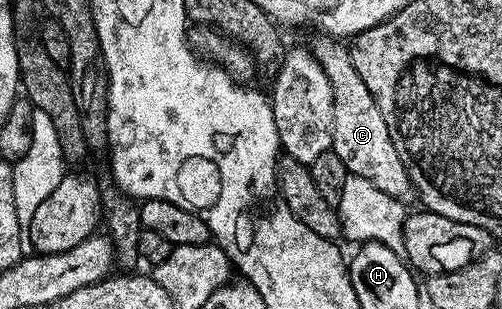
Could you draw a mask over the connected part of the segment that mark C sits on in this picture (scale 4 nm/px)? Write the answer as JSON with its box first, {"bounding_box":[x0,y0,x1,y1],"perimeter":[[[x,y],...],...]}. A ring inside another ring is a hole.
{"bounding_box":[313,34,413,201],"perimeter":[[[323,34],[318,38],[320,40],[313,44],[313,51],[329,78],[329,86],[333,86],[333,138],[329,142],[330,151],[341,158],[341,162],[345,162],[350,175],[367,179],[397,201],[409,201],[413,188],[407,167],[403,164],[401,154],[397,154],[385,114],[381,114],[375,105],[373,94],[369,94],[369,86],[361,82],[357,66],[353,66],[350,47],[334,36]]]}

